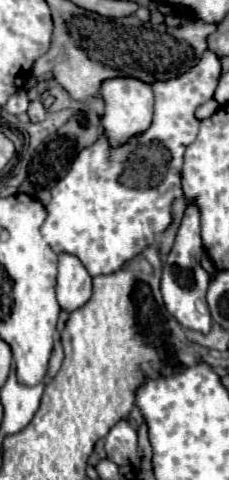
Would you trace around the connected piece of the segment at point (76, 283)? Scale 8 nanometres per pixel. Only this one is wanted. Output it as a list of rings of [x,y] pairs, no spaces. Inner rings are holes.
[[[68,253],[58,255],[58,279],[56,297],[64,311],[74,311],[82,307],[92,295],[92,277],[86,267]]]

